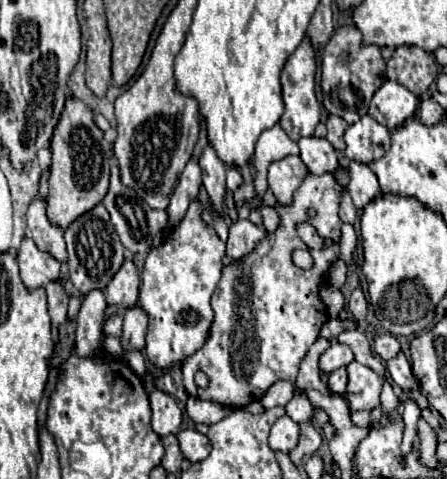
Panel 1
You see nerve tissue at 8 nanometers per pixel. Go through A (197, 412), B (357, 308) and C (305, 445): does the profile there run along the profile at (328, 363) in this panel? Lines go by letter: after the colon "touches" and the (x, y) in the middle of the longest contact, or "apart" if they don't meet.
A: apart
B: apart
C: apart

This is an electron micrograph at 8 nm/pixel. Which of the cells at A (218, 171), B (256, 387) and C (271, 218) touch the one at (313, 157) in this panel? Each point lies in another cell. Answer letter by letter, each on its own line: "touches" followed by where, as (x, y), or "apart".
A: apart
B: touches (321, 174)
C: apart

